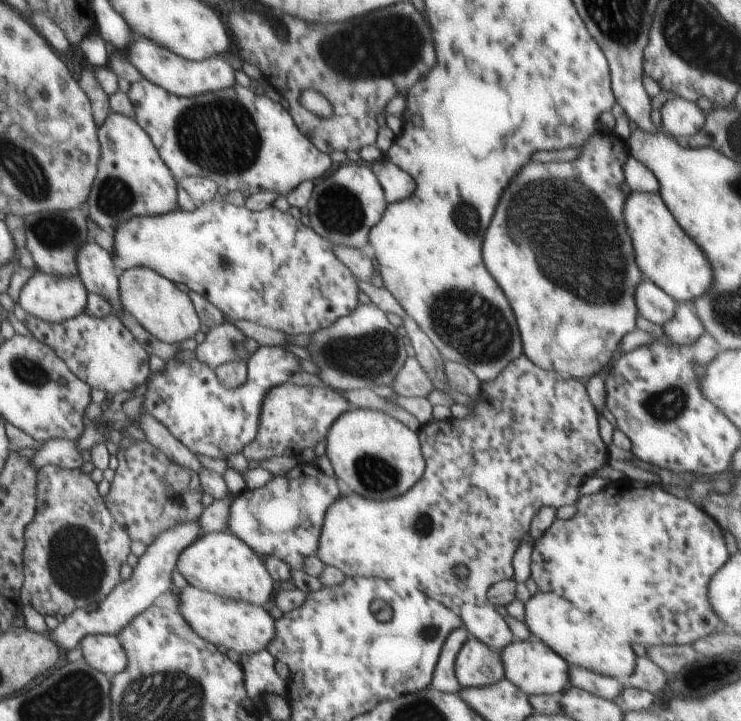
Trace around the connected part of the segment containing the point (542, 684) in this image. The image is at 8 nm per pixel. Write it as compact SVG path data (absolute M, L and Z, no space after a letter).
M529 635L525 640L514 641L503 647L499 656L503 662L504 678L511 681L530 698L532 695L556 695L563 692L569 685L569 666L559 654L553 652L535 635Z

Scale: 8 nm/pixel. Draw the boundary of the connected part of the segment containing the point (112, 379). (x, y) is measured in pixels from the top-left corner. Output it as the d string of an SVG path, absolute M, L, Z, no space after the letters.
M85 311L65 323L50 323L38 316L26 314L26 328L33 337L50 345L67 363L67 366L91 388L99 388L117 399L127 395L137 386L147 383L151 374L147 350L137 342L133 332L121 322L116 312L105 318Z

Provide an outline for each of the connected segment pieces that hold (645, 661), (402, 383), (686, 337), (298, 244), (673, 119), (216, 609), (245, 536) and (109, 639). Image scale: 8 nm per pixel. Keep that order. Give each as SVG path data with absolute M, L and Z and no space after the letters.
M631 646L633 646L633 652L637 656L637 666L625 682L633 688L655 694L663 688L668 676L663 674L660 668L657 668L645 655L640 653L641 646Z
M407 357L406 363L402 364L390 387L397 397L403 398L426 397L433 390L430 379L415 357Z
M676 302L674 318L663 323L661 328L673 345L690 345L704 332L700 322L694 315L691 302Z
M223 194L193 212L179 208L166 215L137 215L113 229L114 263L119 272L135 267L155 269L169 280L186 284L206 297L231 321L247 321L297 336L330 327L357 307L359 284L335 258L329 241L272 206L252 211L227 202L227 194Z
M683 97L665 101L660 108L661 128L669 136L680 141L682 138L691 138L703 126L703 114L693 104Z
M187 584L179 590L178 606L183 618L191 628L199 633L205 640L219 644L226 650L234 650L239 654L254 653L267 648L275 636L273 620L260 606L251 604L201 590L196 586Z
M299 461L297 466L288 472L273 475L265 485L254 489L245 488L238 493L229 506L227 531L250 545L256 553L279 557L288 568L303 570L304 560L315 555L318 550L321 526L328 508L335 500L339 500L335 479L335 476L325 475L315 464Z
M89 635L79 647L86 662L111 679L129 667L129 657L116 635Z

